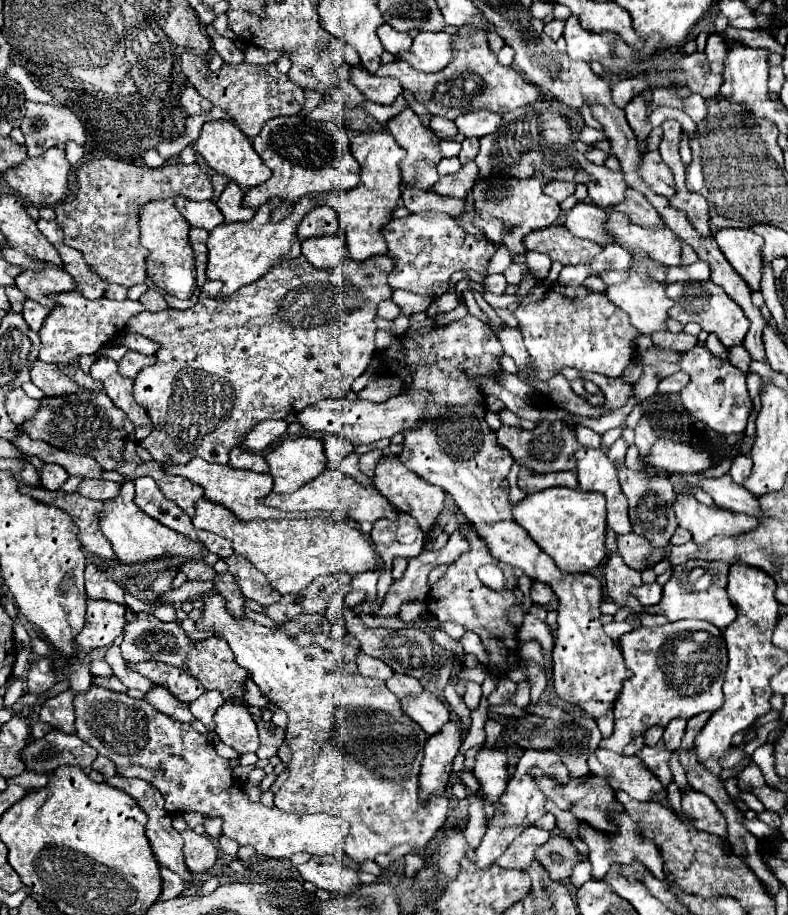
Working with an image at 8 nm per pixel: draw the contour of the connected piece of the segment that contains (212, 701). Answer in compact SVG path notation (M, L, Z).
M203 692L195 702L191 702L189 704L189 710L193 712L193 716L197 718L197 720L201 720L205 726L207 726L207 730L213 730L215 728L215 722L213 722L213 714L215 714L215 710L223 704L225 700L223 700L223 696L221 696L221 692Z

